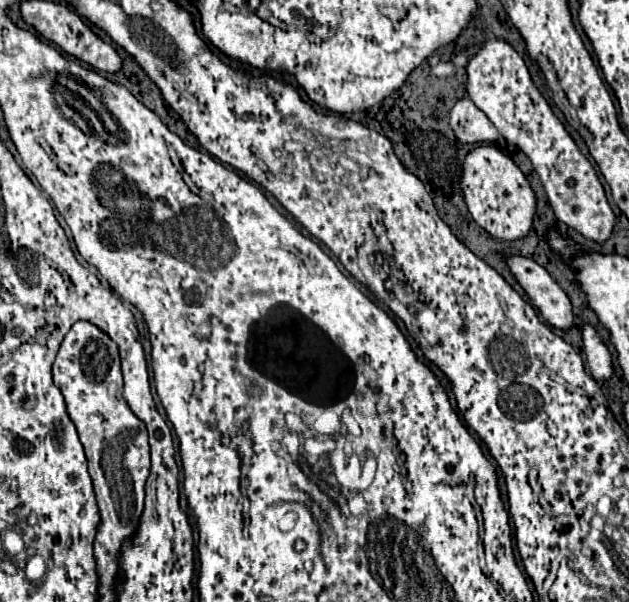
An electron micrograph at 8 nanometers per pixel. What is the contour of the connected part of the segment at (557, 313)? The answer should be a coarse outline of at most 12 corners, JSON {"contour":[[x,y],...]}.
{"contour":[[527,256],[505,262],[545,322],[573,326],[571,302]]}

